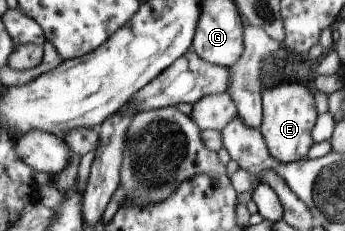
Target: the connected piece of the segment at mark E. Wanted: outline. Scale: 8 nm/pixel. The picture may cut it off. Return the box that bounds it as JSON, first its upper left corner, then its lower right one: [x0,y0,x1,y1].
[259,81,317,166]

